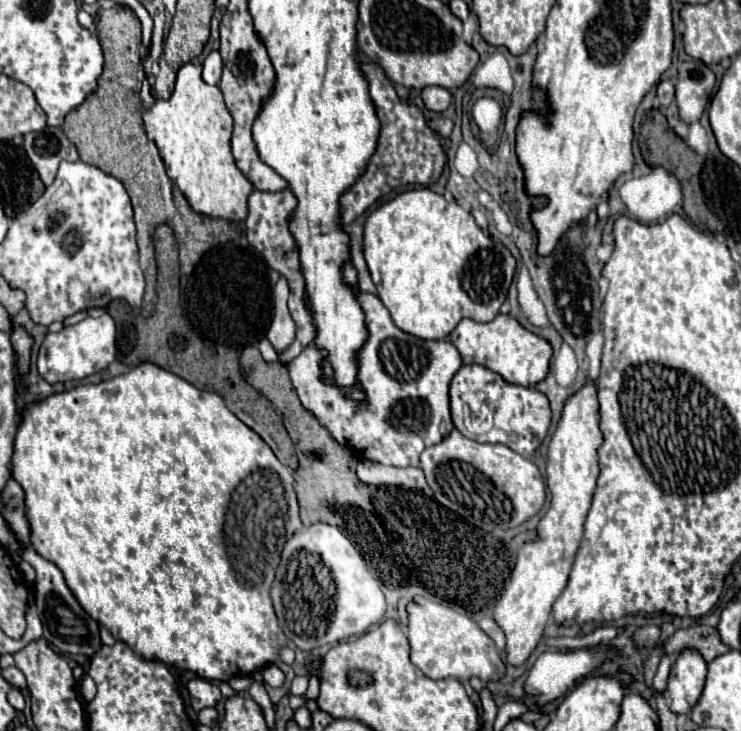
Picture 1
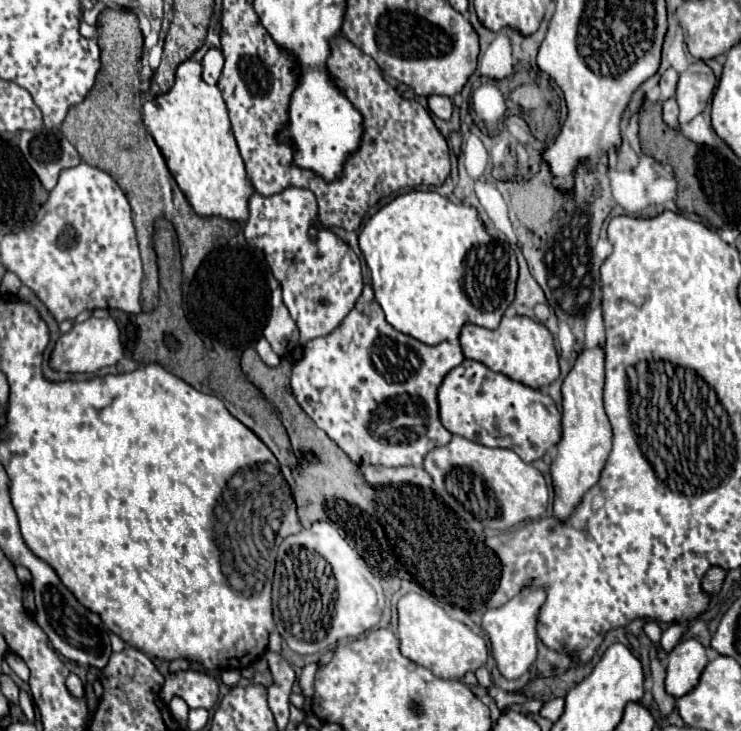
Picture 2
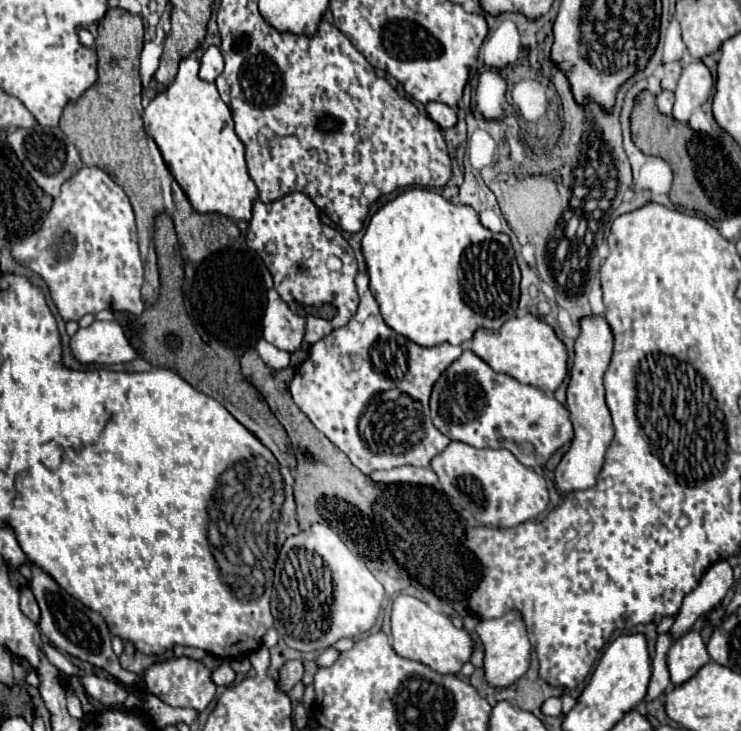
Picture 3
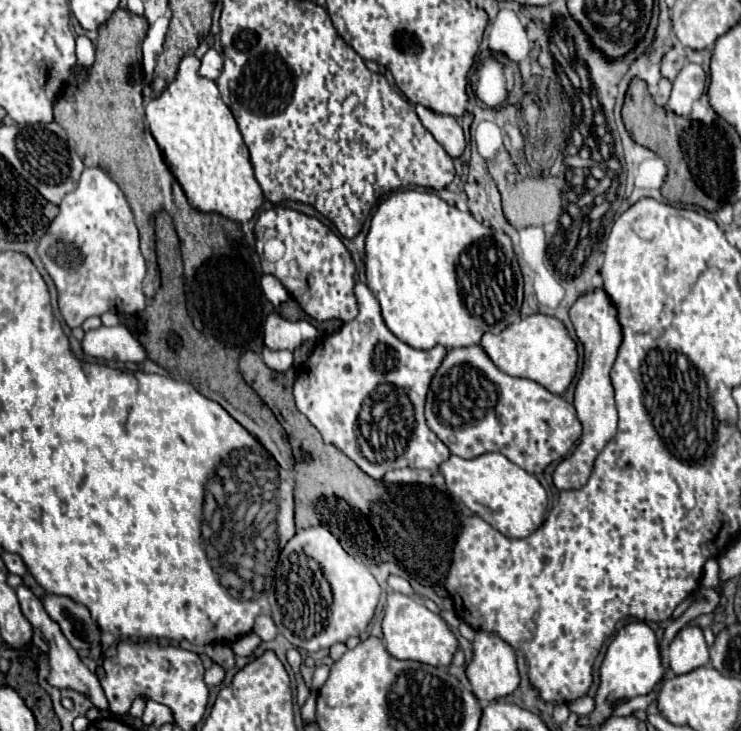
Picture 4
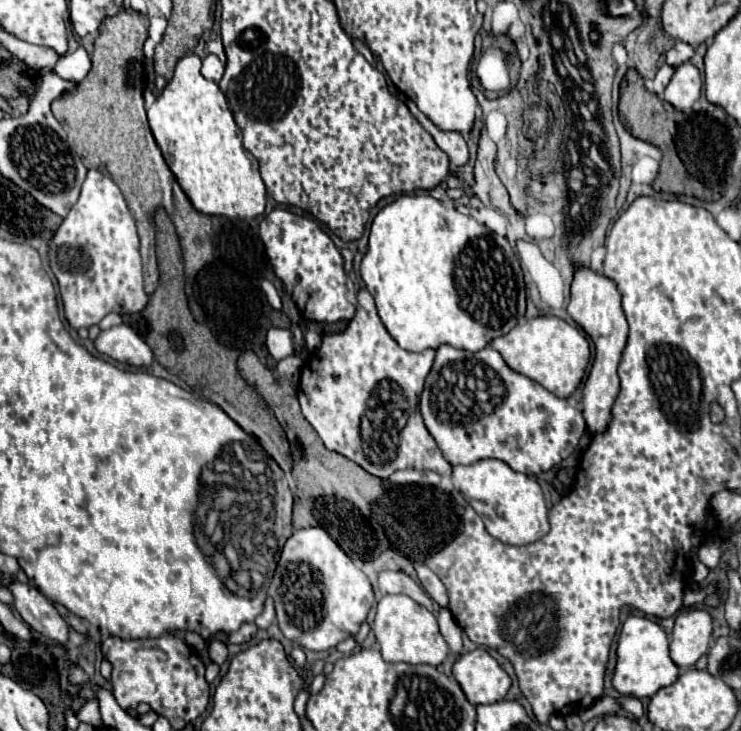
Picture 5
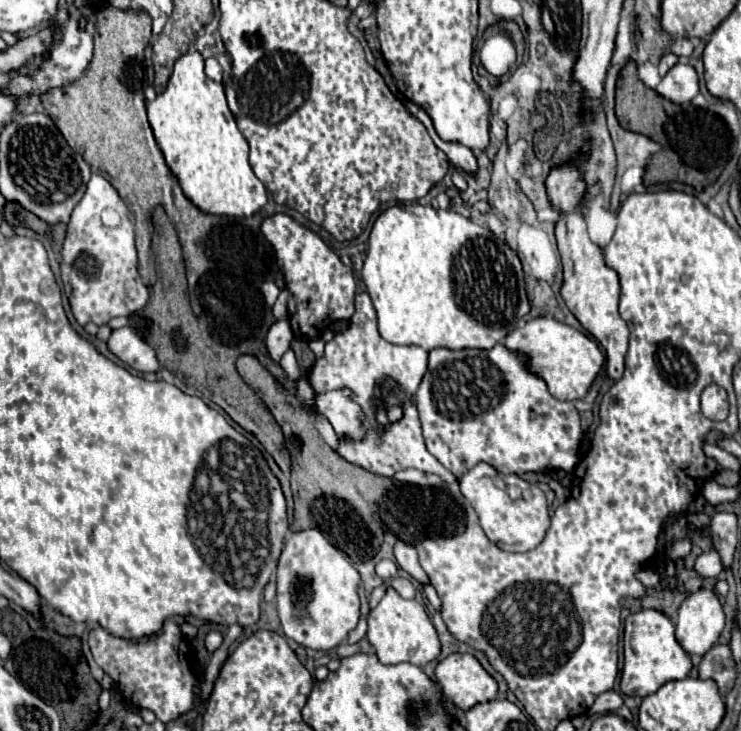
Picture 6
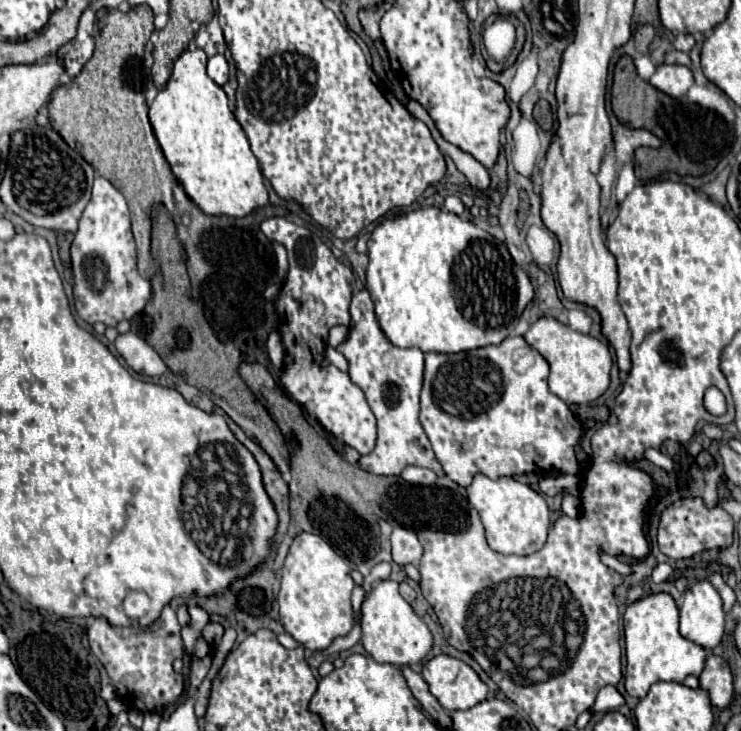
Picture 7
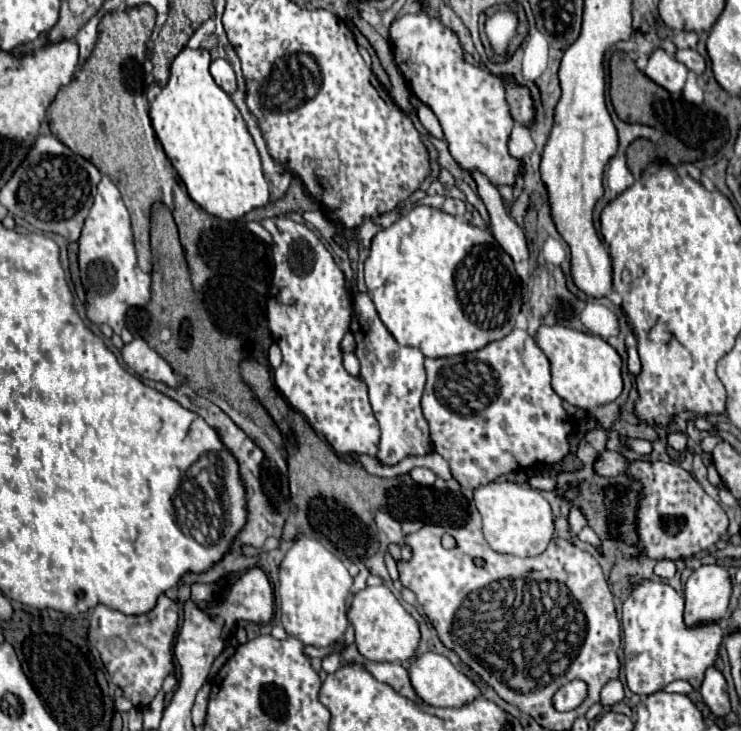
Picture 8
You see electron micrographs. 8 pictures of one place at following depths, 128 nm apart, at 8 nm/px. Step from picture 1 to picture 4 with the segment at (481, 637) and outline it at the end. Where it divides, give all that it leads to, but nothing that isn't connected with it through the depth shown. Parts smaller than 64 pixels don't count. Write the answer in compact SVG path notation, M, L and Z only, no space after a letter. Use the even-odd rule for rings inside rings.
M392 592L386 598L382 632L384 632L386 650L390 652L390 656L398 660L416 660L430 666L450 666L458 650L458 640L450 632L448 624L438 614L430 612L424 604L400 592Z

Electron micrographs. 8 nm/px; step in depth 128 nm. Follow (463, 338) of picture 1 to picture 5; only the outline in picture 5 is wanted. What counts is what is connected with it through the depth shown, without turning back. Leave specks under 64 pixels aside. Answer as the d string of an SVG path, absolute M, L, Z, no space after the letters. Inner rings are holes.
M540 316L520 322L506 336L496 338L490 346L502 354L504 362L512 370L542 384L558 398L568 398L580 386L586 366L592 358L588 340L576 328L554 316Z

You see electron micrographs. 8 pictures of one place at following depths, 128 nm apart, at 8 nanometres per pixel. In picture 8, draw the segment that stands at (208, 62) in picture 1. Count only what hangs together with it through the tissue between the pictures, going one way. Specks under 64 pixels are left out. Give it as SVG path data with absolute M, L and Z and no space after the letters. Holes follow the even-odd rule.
M214 60L210 66L210 74L216 80L216 84L226 92L226 94L234 94L238 84L236 84L236 74L230 66L228 60Z

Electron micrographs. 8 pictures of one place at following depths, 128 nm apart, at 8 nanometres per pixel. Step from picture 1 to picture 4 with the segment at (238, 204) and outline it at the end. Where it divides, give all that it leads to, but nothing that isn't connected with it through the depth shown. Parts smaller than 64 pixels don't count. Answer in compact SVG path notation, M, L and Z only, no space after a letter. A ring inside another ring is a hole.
M188 54L182 58L174 82L168 84L168 88L160 94L160 98L154 98L146 104L147 127L152 132L154 140L158 142L168 168L172 170L172 174L180 182L182 190L186 192L188 202L196 210L218 212L234 222L248 222L260 210L260 206L264 202L264 194L262 194L260 184L256 182L248 148L240 136L240 130L236 126L236 120L234 120L230 108L224 104L216 82L202 78L198 74L198 68L200 68L200 60L194 54Z

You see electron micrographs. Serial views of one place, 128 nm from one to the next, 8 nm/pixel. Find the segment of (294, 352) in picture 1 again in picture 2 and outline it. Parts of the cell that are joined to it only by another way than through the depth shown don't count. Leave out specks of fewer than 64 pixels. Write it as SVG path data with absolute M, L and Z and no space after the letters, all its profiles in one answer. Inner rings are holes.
M286 188L274 196L254 194L248 208L250 218L244 236L266 256L274 278L280 282L284 304L300 328L300 344L326 336L344 320L362 294L364 282L358 256L334 232L320 226L316 196L310 190ZM310 228L316 228L316 238L310 238Z

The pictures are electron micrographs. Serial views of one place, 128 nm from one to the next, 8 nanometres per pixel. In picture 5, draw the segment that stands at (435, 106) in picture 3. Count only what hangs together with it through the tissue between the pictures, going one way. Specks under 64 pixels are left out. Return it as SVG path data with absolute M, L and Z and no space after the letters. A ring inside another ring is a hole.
M408 100L406 106L408 106L408 110L414 114L414 118L420 122L420 126L422 126L422 128L434 138L434 142L448 154L452 166L464 166L464 164L468 162L470 154L468 154L468 146L466 146L466 140L462 138L462 134L438 130L438 128L416 108L416 104L414 104L412 100Z

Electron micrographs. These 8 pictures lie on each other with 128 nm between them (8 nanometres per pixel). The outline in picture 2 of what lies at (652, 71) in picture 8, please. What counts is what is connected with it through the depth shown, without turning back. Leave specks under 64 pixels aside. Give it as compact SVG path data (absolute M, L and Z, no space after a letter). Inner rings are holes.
M702 60L690 64L690 68L680 74L676 90L676 100L680 106L680 126L688 124L696 114L706 108L708 98L712 98L714 86L716 78Z

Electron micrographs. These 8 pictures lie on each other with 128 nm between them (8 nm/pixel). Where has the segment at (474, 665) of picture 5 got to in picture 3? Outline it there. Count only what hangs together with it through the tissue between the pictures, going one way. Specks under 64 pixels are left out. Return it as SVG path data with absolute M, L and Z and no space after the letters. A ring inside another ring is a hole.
M508 612L496 620L480 620L476 634L484 644L484 680L492 688L508 688L518 678L522 678L530 664L530 644L522 616L518 612Z

